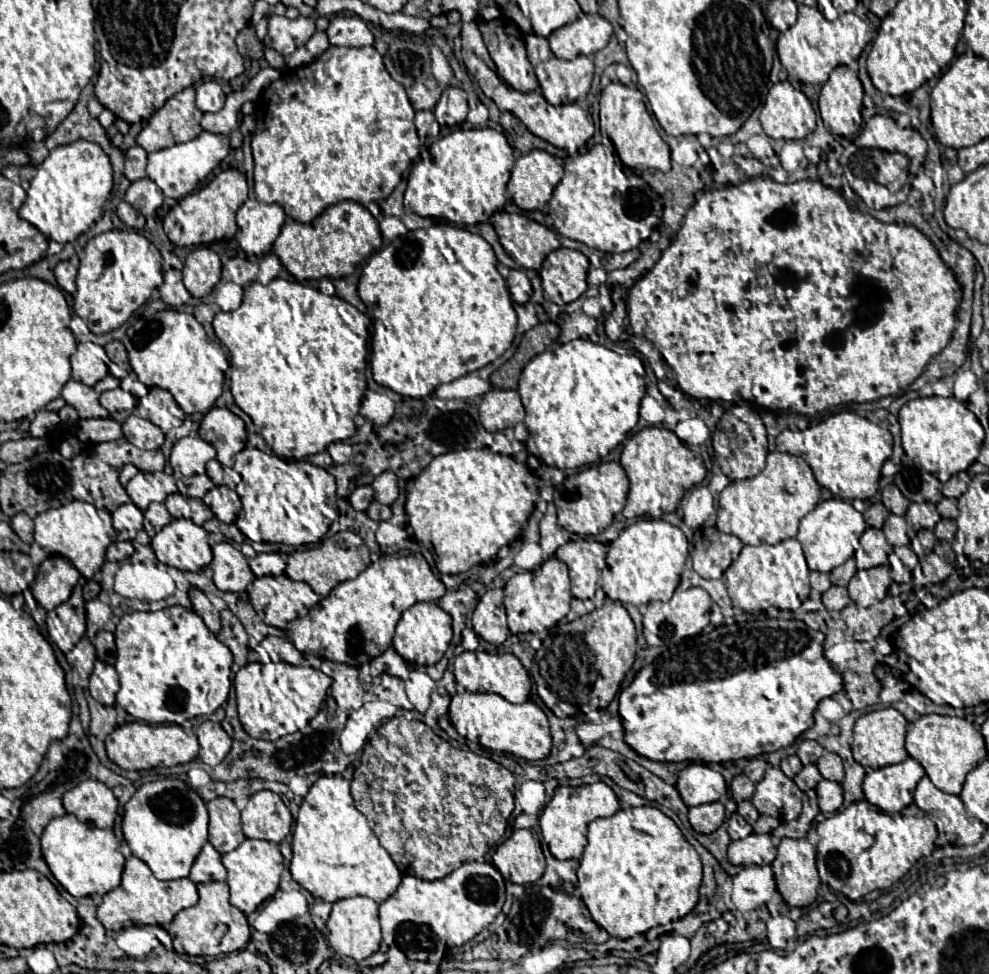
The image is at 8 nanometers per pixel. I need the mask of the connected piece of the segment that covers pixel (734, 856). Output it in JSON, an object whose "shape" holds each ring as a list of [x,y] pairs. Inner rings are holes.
{"shape":[[[752,833],[746,839],[732,841],[728,847],[728,861],[732,865],[770,865],[776,857],[776,847],[770,835]]]}

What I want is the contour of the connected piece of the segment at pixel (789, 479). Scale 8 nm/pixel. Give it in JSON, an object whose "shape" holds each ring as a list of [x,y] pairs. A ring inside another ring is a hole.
{"shape":[[[772,451],[766,467],[752,479],[732,481],[718,499],[718,523],[722,533],[736,535],[744,545],[776,545],[784,539],[796,537],[800,519],[810,513],[820,501],[820,485],[810,465],[796,455]]]}

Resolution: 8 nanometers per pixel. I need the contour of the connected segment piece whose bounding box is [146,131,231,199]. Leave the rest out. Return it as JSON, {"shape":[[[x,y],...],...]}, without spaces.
{"shape":[[[202,131],[198,137],[194,137],[186,143],[148,153],[148,169],[146,171],[148,171],[148,177],[162,189],[162,193],[166,197],[182,199],[188,193],[192,193],[200,185],[200,181],[204,181],[220,165],[220,161],[228,155],[230,150],[229,139],[226,139],[224,135]]]}

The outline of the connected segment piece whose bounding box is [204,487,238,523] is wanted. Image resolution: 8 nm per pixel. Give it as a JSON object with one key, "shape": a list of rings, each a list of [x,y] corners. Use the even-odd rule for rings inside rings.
{"shape":[[[214,487],[212,491],[208,491],[206,497],[204,497],[204,503],[214,511],[214,515],[216,515],[222,523],[234,523],[238,509],[234,507],[234,503],[232,503],[230,497],[224,497],[224,495],[220,493],[220,487]]]}

